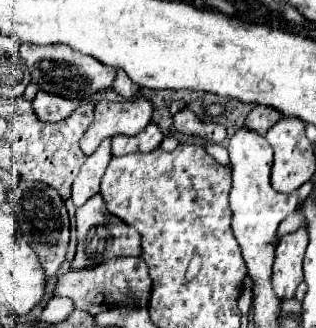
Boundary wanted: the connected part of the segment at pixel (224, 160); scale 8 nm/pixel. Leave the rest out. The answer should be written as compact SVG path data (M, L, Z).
M210 143L205 146L205 150L221 165L229 165L229 152L226 147Z

